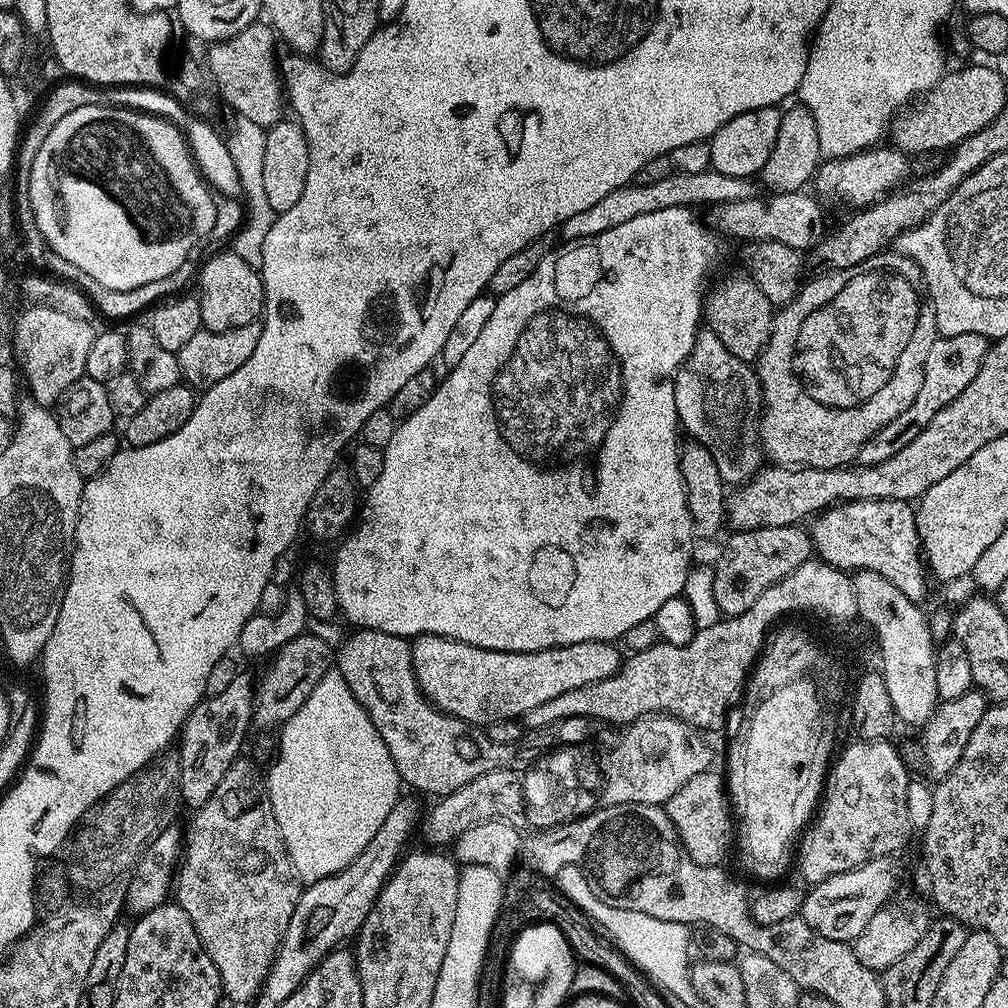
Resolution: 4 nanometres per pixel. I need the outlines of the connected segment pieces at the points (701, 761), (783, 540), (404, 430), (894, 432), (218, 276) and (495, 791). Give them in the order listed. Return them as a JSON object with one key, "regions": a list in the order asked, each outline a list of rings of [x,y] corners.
{"regions":[[[[657,714],[654,716],[644,716],[640,720],[635,720],[634,723],[627,725],[623,729],[624,732],[617,740],[614,740],[612,744],[613,754],[611,763],[607,765],[607,777],[602,783],[602,790],[604,790],[604,796],[602,792],[602,800],[605,805],[610,804],[659,804],[661,806],[667,805],[670,798],[674,798],[674,794],[678,794],[678,790],[682,790],[682,786],[686,786],[686,782],[690,782],[690,778],[694,778],[694,774],[702,774],[709,771],[713,767],[712,764],[712,752],[708,749],[708,744],[703,740],[705,737],[701,735],[697,729],[692,725],[684,723],[683,720],[679,720],[676,716],[665,716],[663,714]]],[[[791,524],[731,533],[732,537],[725,542],[720,557],[714,560],[714,598],[721,614],[725,617],[741,616],[758,602],[758,598],[762,598],[770,585],[798,570],[802,562],[813,559],[812,537],[802,529]]],[[[670,206],[670,207],[669,207],[669,208],[667,208],[667,209],[666,209],[666,210],[654,210],[654,214],[642,214],[642,215],[641,215],[641,216],[640,216],[640,217],[639,217],[639,218],[630,218],[630,222],[626,222],[626,223],[624,223],[624,225],[623,225],[623,226],[614,226],[614,230],[606,230],[606,234],[594,234],[594,238],[582,238],[582,239],[581,239],[581,240],[573,240],[573,241],[571,241],[571,242],[564,242],[564,243],[561,243],[561,244],[560,244],[560,245],[559,245],[559,246],[557,246],[557,247],[555,247],[555,248],[553,248],[553,249],[552,249],[552,251],[550,251],[550,252],[548,252],[548,253],[546,253],[546,254],[545,254],[545,255],[544,255],[544,257],[543,257],[543,258],[542,258],[542,262],[538,262],[538,266],[537,266],[537,267],[536,267],[536,269],[535,269],[535,270],[534,270],[534,274],[530,274],[530,278],[526,278],[526,282],[521,282],[521,283],[520,283],[520,285],[519,285],[519,286],[518,286],[518,287],[517,287],[517,288],[515,288],[515,290],[510,290],[510,291],[509,291],[509,292],[507,292],[507,293],[506,293],[506,294],[502,294],[502,295],[501,295],[501,296],[499,296],[499,298],[498,298],[498,299],[497,299],[497,300],[496,300],[496,305],[495,305],[495,306],[494,306],[494,314],[490,314],[490,318],[489,318],[489,320],[487,320],[487,321],[486,321],[486,327],[484,327],[484,329],[483,329],[483,330],[482,330],[482,335],[481,335],[481,336],[480,336],[480,337],[479,337],[479,338],[477,338],[477,339],[476,339],[476,340],[475,340],[475,342],[473,342],[473,343],[472,343],[472,344],[471,344],[471,346],[470,346],[470,351],[469,351],[469,352],[467,352],[467,353],[466,353],[466,355],[464,355],[464,357],[463,357],[463,358],[462,358],[462,362],[458,362],[458,366],[454,366],[454,367],[453,367],[453,368],[449,368],[449,369],[447,369],[447,372],[446,372],[446,375],[448,375],[448,377],[446,377],[446,378],[445,378],[445,380],[443,380],[443,379],[441,379],[441,380],[440,380],[440,381],[439,381],[439,383],[437,383],[437,385],[436,385],[436,387],[435,387],[435,388],[434,388],[434,390],[433,390],[433,392],[432,392],[432,393],[431,393],[431,394],[430,394],[430,396],[429,396],[429,398],[428,398],[428,401],[426,401],[426,402],[425,402],[425,404],[424,404],[424,405],[423,405],[423,406],[421,406],[421,408],[418,408],[418,409],[416,409],[416,410],[414,410],[414,411],[413,411],[413,412],[412,412],[412,413],[410,413],[410,414],[408,414],[408,415],[406,415],[406,416],[404,416],[404,417],[403,417],[403,419],[401,419],[401,420],[400,420],[400,421],[399,421],[399,423],[397,423],[397,425],[396,425],[396,433],[395,433],[395,434],[394,434],[394,438],[390,438],[390,442],[389,442],[389,443],[388,443],[388,445],[387,445],[387,446],[385,446],[385,448],[383,448],[383,450],[382,450],[382,451],[383,451],[383,453],[384,453],[384,461],[383,461],[383,462],[382,462],[382,474],[381,474],[381,475],[380,475],[380,476],[379,476],[379,477],[378,477],[378,482],[374,482],[374,486],[373,486],[373,487],[372,487],[372,488],[370,488],[370,489],[367,489],[367,492],[366,492],[366,495],[365,495],[365,496],[368,496],[368,497],[366,497],[366,498],[365,498],[365,500],[364,500],[364,497],[363,497],[363,500],[362,500],[362,511],[361,511],[361,512],[360,512],[360,513],[359,513],[359,516],[358,516],[358,523],[357,523],[357,524],[356,524],[356,525],[355,525],[355,527],[353,527],[353,528],[352,528],[352,529],[351,529],[351,532],[352,532],[352,531],[353,531],[353,532],[352,532],[352,536],[351,536],[351,532],[350,532],[350,534],[348,534],[348,535],[345,535],[345,536],[344,536],[344,537],[343,537],[343,539],[341,539],[341,540],[340,540],[340,541],[339,541],[339,544],[338,544],[338,547],[340,547],[340,549],[338,549],[338,550],[337,550],[337,552],[336,552],[336,561],[334,561],[334,562],[333,562],[333,564],[330,564],[330,571],[331,571],[331,574],[332,574],[332,577],[333,577],[333,578],[334,578],[334,590],[335,590],[335,591],[336,591],[336,593],[337,593],[337,594],[338,594],[338,606],[339,606],[339,607],[340,607],[340,611],[339,611],[339,615],[340,615],[340,616],[341,616],[341,617],[343,617],[343,616],[345,616],[345,618],[346,618],[346,619],[348,619],[348,620],[349,620],[349,622],[350,622],[350,623],[352,623],[352,624],[354,624],[354,625],[352,625],[352,626],[355,626],[355,627],[356,627],[356,628],[357,628],[357,629],[372,629],[372,630],[374,630],[374,631],[385,631],[385,632],[386,632],[386,634],[392,634],[392,635],[398,635],[398,636],[402,636],[402,637],[405,637],[405,638],[415,638],[415,637],[417,637],[417,636],[445,636],[445,637],[446,637],[446,638],[450,638],[450,639],[451,639],[451,640],[457,640],[457,641],[458,641],[458,642],[466,642],[466,643],[467,643],[467,644],[469,644],[469,645],[470,645],[470,646],[478,646],[478,647],[479,647],[479,648],[485,648],[485,649],[486,649],[486,650],[502,650],[502,651],[503,651],[503,652],[537,652],[537,651],[538,651],[538,650],[546,650],[546,649],[547,649],[547,648],[561,648],[561,647],[562,647],[562,646],[570,646],[570,645],[571,645],[571,644],[577,644],[577,643],[578,643],[578,642],[590,642],[590,641],[591,641],[591,640],[606,640],[606,641],[609,641],[609,642],[616,642],[616,641],[619,641],[619,640],[620,640],[620,639],[621,639],[621,638],[623,638],[623,636],[624,636],[624,635],[625,635],[625,634],[626,634],[626,630],[630,630],[630,626],[638,626],[638,622],[646,622],[646,621],[647,621],[647,620],[650,620],[650,619],[653,619],[653,616],[654,616],[654,615],[655,615],[655,613],[656,613],[656,611],[657,611],[657,610],[659,610],[659,607],[660,607],[660,606],[663,606],[663,605],[665,605],[665,603],[666,603],[666,602],[667,602],[667,601],[669,601],[669,600],[670,600],[670,599],[674,599],[674,598],[676,598],[676,597],[679,597],[679,596],[680,596],[680,595],[681,595],[681,593],[683,593],[683,590],[684,590],[684,583],[685,583],[685,582],[686,582],[686,578],[687,578],[687,577],[688,577],[688,570],[689,570],[689,568],[691,568],[691,567],[693,567],[693,564],[694,564],[694,559],[693,559],[693,560],[692,560],[692,544],[693,544],[693,545],[694,545],[694,537],[693,537],[693,535],[692,535],[692,519],[691,519],[691,518],[690,518],[690,510],[689,510],[689,509],[688,509],[688,499],[687,499],[687,498],[686,498],[686,486],[685,486],[685,485],[684,485],[684,482],[683,482],[683,480],[682,480],[682,470],[681,470],[681,469],[680,469],[680,449],[681,449],[681,447],[682,447],[682,439],[681,439],[681,440],[680,440],[680,436],[681,436],[681,433],[680,433],[680,432],[679,432],[679,431],[678,431],[678,429],[679,429],[679,428],[680,428],[680,427],[681,427],[681,422],[680,422],[680,419],[679,419],[679,418],[678,418],[678,414],[677,414],[677,413],[676,413],[676,403],[675,403],[675,402],[674,402],[674,382],[675,382],[675,381],[676,381],[676,372],[677,372],[677,370],[679,370],[679,369],[680,369],[680,368],[682,368],[682,367],[684,367],[684,362],[685,362],[685,360],[687,360],[687,359],[688,359],[688,356],[689,356],[689,354],[691,354],[691,353],[692,353],[692,351],[693,351],[693,350],[694,350],[694,346],[695,346],[695,345],[696,345],[696,338],[697,338],[697,336],[699,336],[699,335],[700,335],[700,333],[701,333],[701,331],[702,331],[702,317],[703,317],[703,315],[704,315],[704,301],[705,301],[705,299],[706,299],[706,294],[705,294],[705,291],[704,291],[704,289],[703,289],[703,290],[702,290],[702,284],[703,284],[703,283],[704,283],[704,282],[705,282],[705,280],[706,280],[706,276],[707,276],[707,274],[708,274],[708,268],[712,268],[712,267],[714,267],[714,266],[715,266],[715,264],[716,264],[716,259],[718,259],[718,258],[719,258],[719,256],[720,256],[720,243],[722,243],[722,240],[721,240],[721,237],[720,237],[720,236],[719,236],[719,235],[717,235],[717,233],[716,233],[716,232],[715,232],[715,231],[713,231],[713,229],[712,229],[712,228],[711,228],[711,227],[709,227],[709,225],[708,225],[708,224],[707,224],[707,223],[705,223],[705,221],[704,221],[704,220],[703,220],[703,219],[701,219],[701,217],[700,217],[700,220],[701,220],[701,221],[700,221],[700,220],[699,220],[699,218],[698,218],[698,217],[696,217],[696,216],[695,216],[695,214],[694,214],[694,213],[695,213],[695,211],[693,211],[693,209],[692,209],[692,208],[683,208],[683,207],[682,207],[682,206]]],[[[954,334],[937,338],[930,346],[930,354],[926,354],[924,381],[922,390],[918,390],[918,398],[909,408],[902,410],[902,414],[898,414],[894,422],[882,426],[878,434],[867,440],[860,451],[859,463],[866,465],[886,462],[888,458],[898,454],[902,446],[910,446],[910,442],[914,442],[914,438],[922,434],[930,418],[934,418],[938,410],[954,402],[954,398],[958,398],[958,394],[962,394],[962,390],[966,390],[966,386],[974,382],[989,347],[990,341],[980,334]]],[[[231,250],[212,256],[204,265],[199,265],[200,292],[198,299],[202,310],[202,328],[205,332],[225,332],[238,326],[255,324],[264,310],[264,283],[259,271],[249,266],[244,259]]],[[[493,770],[481,777],[474,778],[449,796],[439,797],[432,809],[427,809],[422,820],[425,845],[448,846],[462,835],[470,826],[478,826],[491,820],[516,822],[524,815],[523,782],[519,772]]]]}

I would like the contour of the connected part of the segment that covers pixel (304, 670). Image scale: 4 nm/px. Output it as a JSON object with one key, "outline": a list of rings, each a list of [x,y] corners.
{"outline":[[[305,632],[298,638],[291,639],[279,649],[271,659],[268,674],[254,690],[252,705],[252,723],[260,728],[278,728],[298,712],[310,693],[330,671],[328,664],[329,644],[322,638]]]}

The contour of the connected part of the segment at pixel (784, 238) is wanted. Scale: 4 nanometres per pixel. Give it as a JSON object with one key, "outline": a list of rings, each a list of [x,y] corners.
{"outline":[[[807,191],[777,192],[763,200],[759,195],[749,200],[738,200],[717,204],[707,209],[706,220],[721,237],[733,236],[739,242],[753,240],[769,240],[782,242],[782,246],[790,246],[797,250],[808,250],[821,239],[820,204],[815,195],[807,196]]]}

